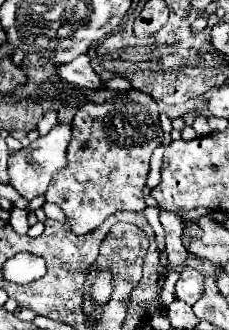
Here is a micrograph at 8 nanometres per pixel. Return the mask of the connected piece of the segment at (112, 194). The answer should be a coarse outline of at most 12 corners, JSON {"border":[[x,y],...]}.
{"border":[[128,90],[72,122],[48,202],[74,234],[142,212],[164,134]]}

